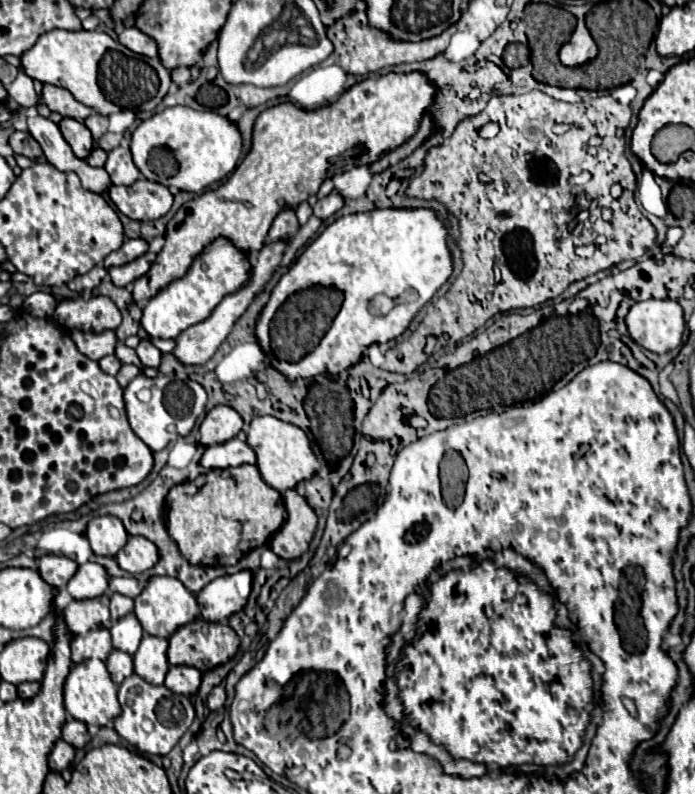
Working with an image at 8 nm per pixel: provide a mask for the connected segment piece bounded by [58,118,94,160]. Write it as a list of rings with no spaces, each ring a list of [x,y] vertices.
[[[64,118],[58,126],[60,126],[62,134],[64,134],[64,140],[70,144],[72,152],[78,158],[86,160],[88,154],[90,154],[90,150],[94,148],[94,140],[92,140],[90,130],[82,122],[76,122],[72,118]]]

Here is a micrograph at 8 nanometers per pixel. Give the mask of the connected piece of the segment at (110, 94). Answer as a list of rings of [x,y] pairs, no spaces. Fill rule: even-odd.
[[[96,30],[46,32],[30,50],[26,50],[26,54],[20,56],[20,62],[20,72],[40,80],[42,84],[54,84],[70,90],[76,100],[96,108],[104,116],[114,110],[154,110],[170,86],[170,76],[166,78],[166,68],[160,60],[146,60],[144,56],[138,58],[112,36]]]

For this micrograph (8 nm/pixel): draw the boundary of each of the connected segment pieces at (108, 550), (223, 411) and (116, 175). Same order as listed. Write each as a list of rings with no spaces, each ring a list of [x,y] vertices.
[[[110,514],[92,518],[86,526],[86,538],[92,552],[98,556],[116,556],[116,552],[128,540],[124,524]]]
[[[214,406],[200,424],[200,442],[204,446],[220,444],[234,438],[244,426],[242,416],[230,406]]]
[[[116,146],[114,150],[110,150],[104,168],[110,174],[112,184],[130,186],[132,182],[136,182],[140,178],[140,170],[132,162],[132,154],[126,146]]]

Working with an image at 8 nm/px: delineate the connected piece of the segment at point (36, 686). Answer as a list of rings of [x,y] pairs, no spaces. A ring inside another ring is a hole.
[[[24,682],[18,684],[18,696],[20,698],[32,698],[40,692],[40,682]]]

